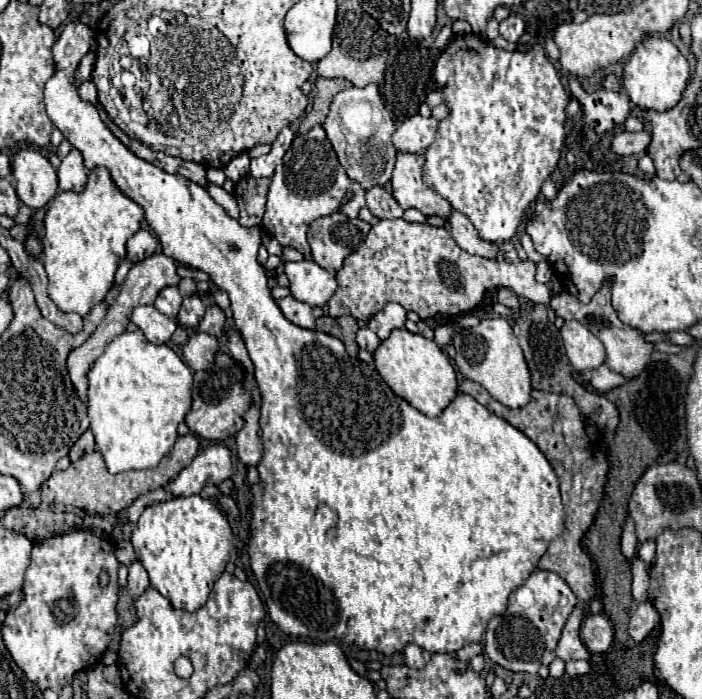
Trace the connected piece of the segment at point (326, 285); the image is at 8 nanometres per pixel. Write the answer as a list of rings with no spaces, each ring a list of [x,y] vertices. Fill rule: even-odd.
[[[313,260],[285,262],[285,274],[295,300],[307,302],[309,306],[325,306],[337,290],[335,274],[321,268]]]

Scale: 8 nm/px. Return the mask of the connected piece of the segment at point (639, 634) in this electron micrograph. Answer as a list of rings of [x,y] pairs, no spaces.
[[[641,602],[629,620],[629,634],[635,642],[641,642],[659,622],[659,612],[651,602]]]

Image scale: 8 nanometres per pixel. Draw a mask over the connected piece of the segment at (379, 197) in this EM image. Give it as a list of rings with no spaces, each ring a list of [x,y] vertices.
[[[375,186],[367,192],[367,208],[371,210],[371,214],[375,218],[401,218],[403,216],[403,208],[395,202],[395,198],[385,192],[385,188]]]

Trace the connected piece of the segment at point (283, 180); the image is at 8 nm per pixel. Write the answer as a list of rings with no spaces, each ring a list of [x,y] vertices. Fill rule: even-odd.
[[[313,126],[305,134],[297,134],[291,148],[283,156],[283,166],[275,170],[267,194],[267,210],[263,216],[263,230],[277,238],[281,246],[291,246],[303,252],[311,252],[307,246],[307,228],[313,220],[341,212],[349,220],[358,217],[359,210],[365,206],[365,190],[349,180],[347,172],[337,160],[337,154],[331,142],[325,136],[323,126]],[[345,194],[353,194],[351,200],[345,200]]]

